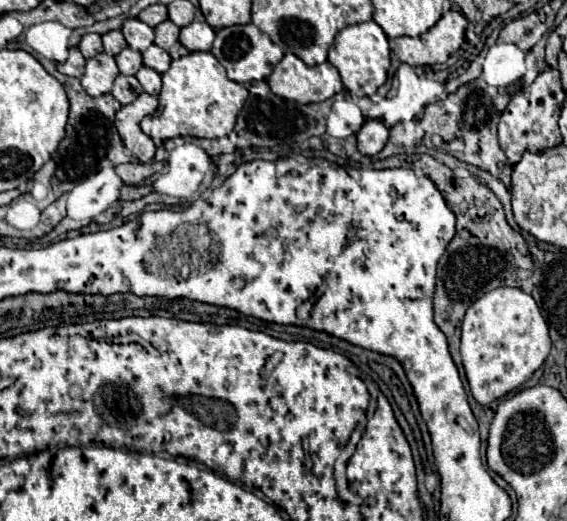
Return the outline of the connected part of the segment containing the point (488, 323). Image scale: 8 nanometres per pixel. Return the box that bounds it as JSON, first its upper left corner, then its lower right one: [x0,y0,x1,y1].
[461,288,551,404]

